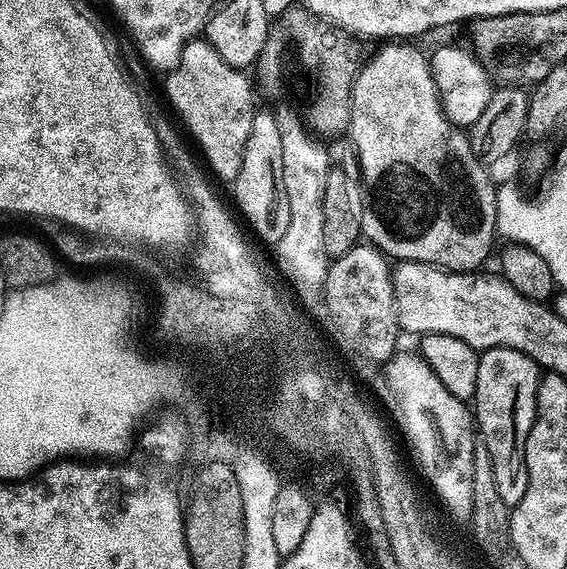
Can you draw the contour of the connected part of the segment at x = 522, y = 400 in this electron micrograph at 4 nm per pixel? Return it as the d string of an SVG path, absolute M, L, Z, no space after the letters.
M492 347L479 355L479 377L475 377L475 393L471 400L471 410L475 416L475 427L479 432L480 442L491 453L491 469L495 473L495 485L503 505L510 509L523 501L523 493L527 493L527 461L525 446L527 433L531 433L531 425L535 421L537 408L537 381L539 368L537 362L527 357L519 349L510 347Z

